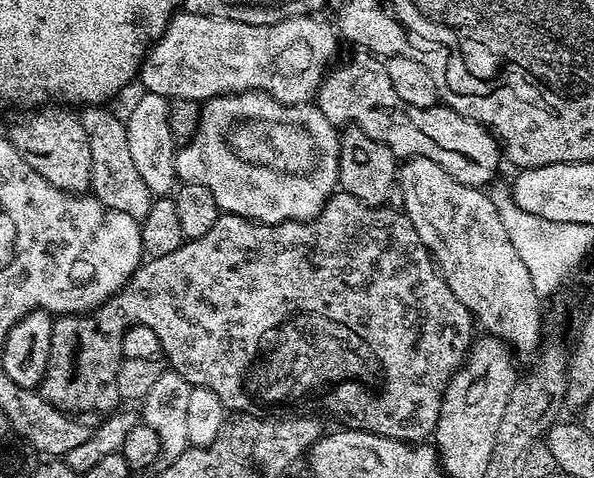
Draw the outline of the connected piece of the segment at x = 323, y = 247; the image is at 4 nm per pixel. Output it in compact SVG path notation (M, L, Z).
M344 191L334 192L329 202L321 209L318 217L309 221L284 221L278 225L260 225L257 221L249 221L234 213L221 213L215 219L215 227L207 231L207 235L199 235L194 241L186 240L171 255L159 255L142 260L141 265L131 275L131 279L113 297L102 303L98 309L85 315L61 315L54 320L51 331L51 359L39 392L57 409L70 415L89 415L99 413L108 415L118 408L121 396L117 386L121 356L121 340L126 331L136 325L151 327L155 335L159 335L161 353L164 360L169 360L168 368L174 373L183 375L187 383L199 389L215 391L226 410L234 414L251 413L254 411L273 411L276 405L297 405L306 401L314 405L322 414L330 413L335 420L347 429L358 429L375 435L383 435L387 439L421 443L434 436L439 419L439 407L443 403L443 395L447 383L455 375L455 371L465 361L469 346L475 340L475 322L473 316L455 299L455 291L447 287L425 245L419 239L411 219L405 216L400 208L378 207L365 205L355 195Z

